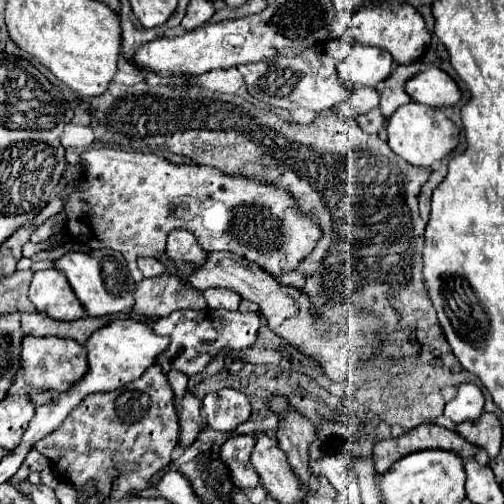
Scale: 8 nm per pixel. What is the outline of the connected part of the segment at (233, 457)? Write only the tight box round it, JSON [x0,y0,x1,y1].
[221,435,259,489]

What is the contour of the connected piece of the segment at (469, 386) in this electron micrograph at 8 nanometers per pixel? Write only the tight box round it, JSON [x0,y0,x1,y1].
[445,383,483,423]

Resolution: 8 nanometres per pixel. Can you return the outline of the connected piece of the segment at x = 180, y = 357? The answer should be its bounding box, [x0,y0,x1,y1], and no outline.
[151,311,261,377]

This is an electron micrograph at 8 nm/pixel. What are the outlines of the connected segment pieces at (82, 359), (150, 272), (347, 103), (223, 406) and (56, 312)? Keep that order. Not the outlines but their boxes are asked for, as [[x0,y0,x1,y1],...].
[[21,335,89,393],[137,257,165,277],[335,87,379,119],[201,389,251,433],[29,269,85,321]]

